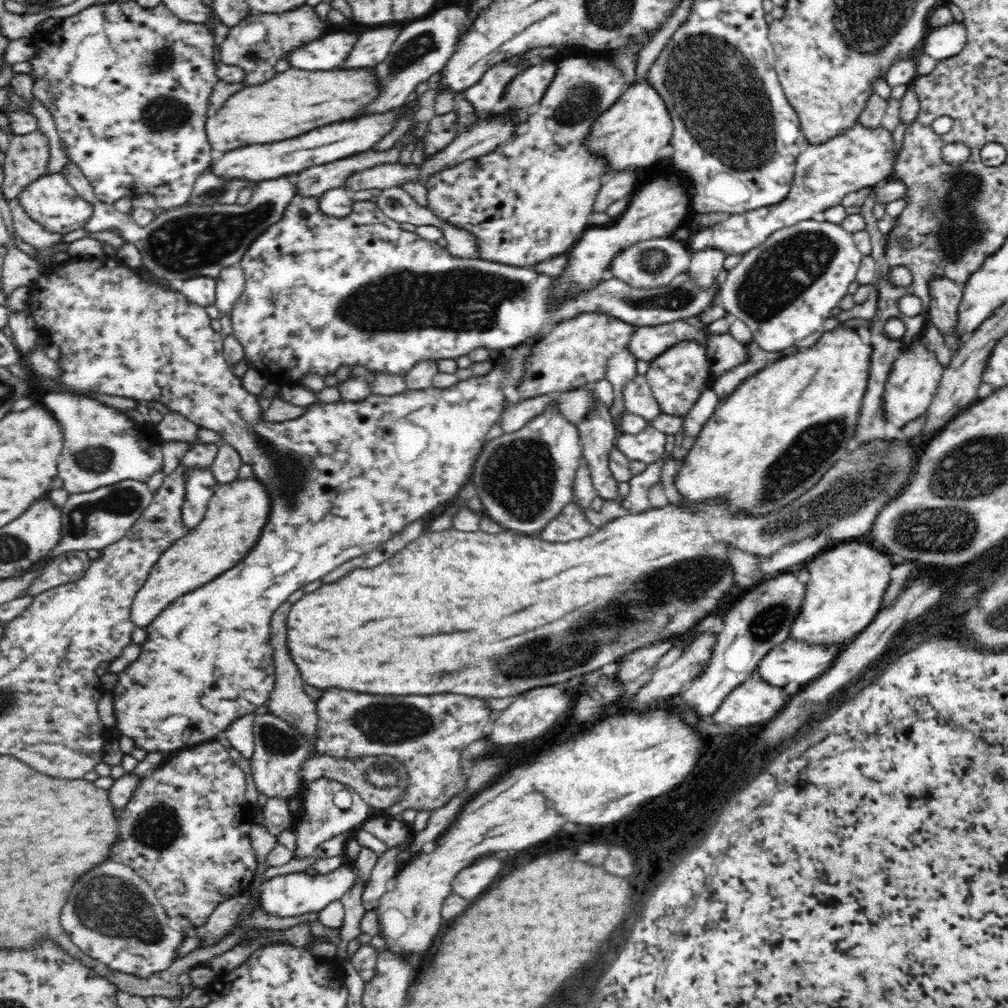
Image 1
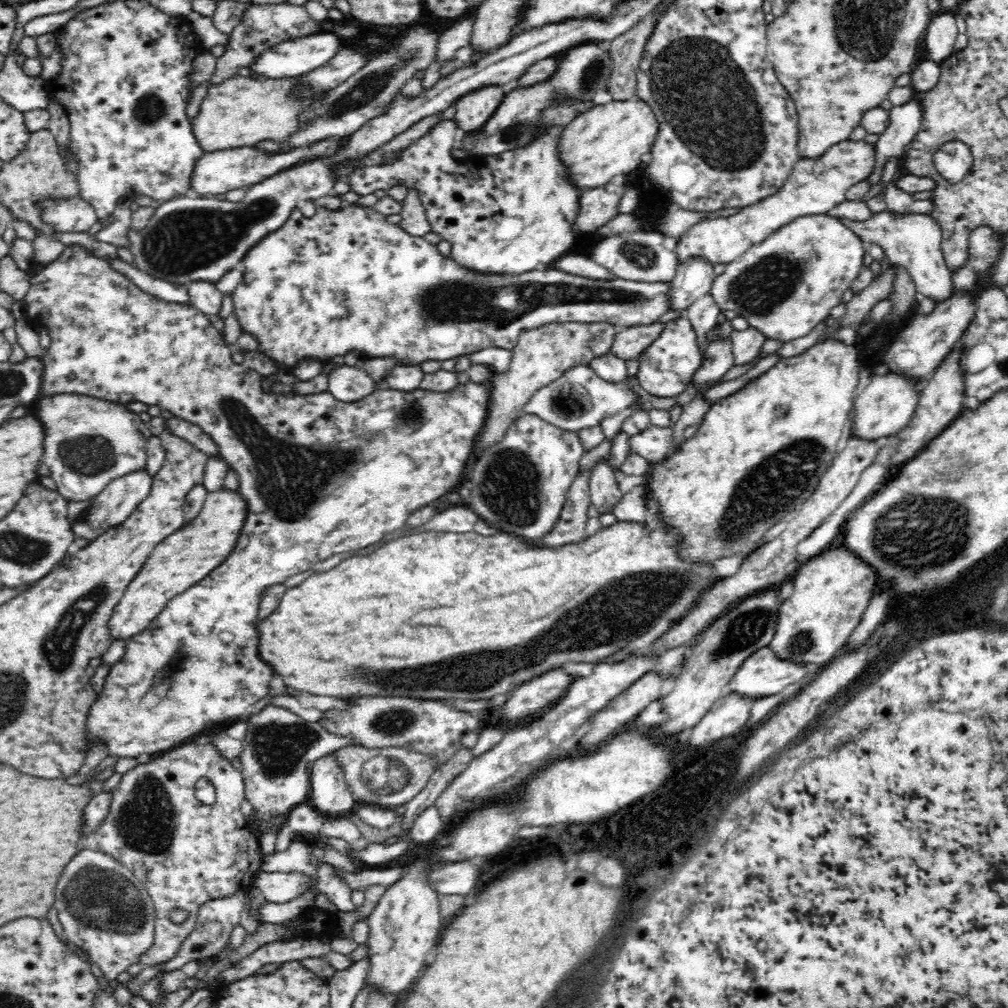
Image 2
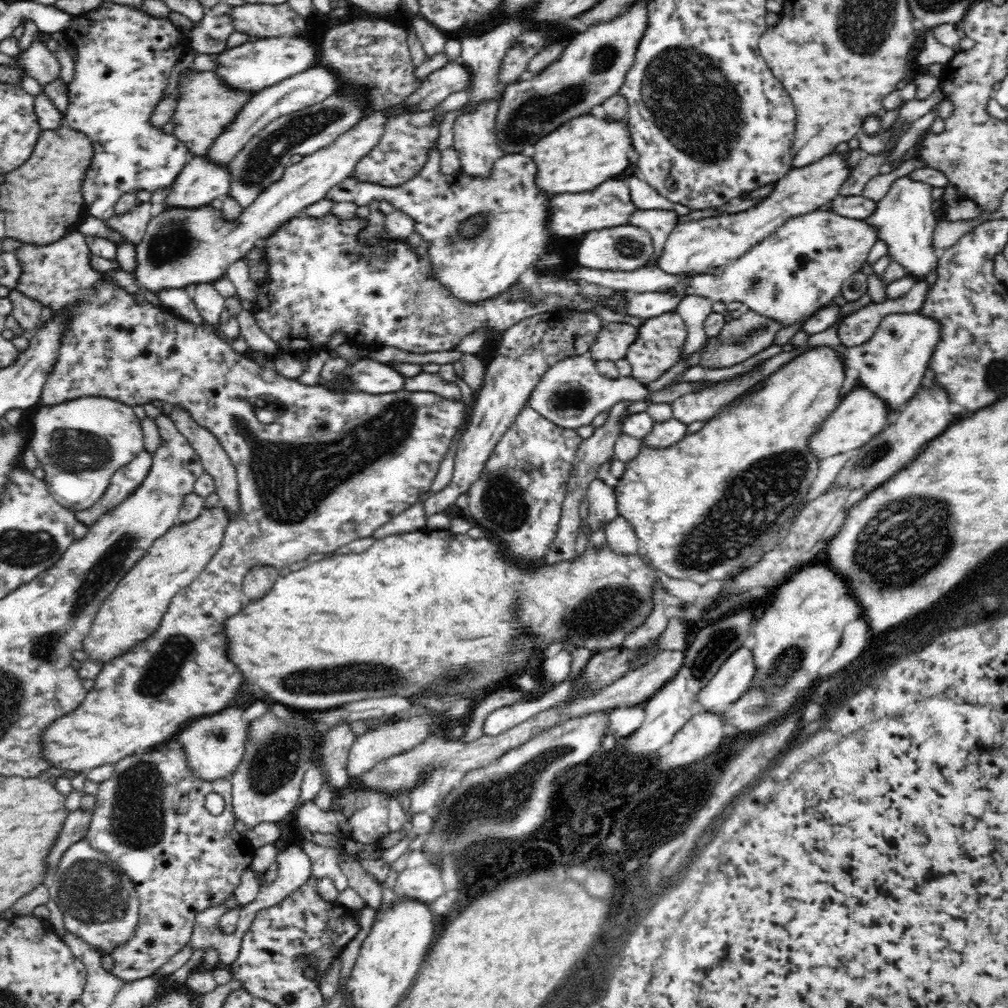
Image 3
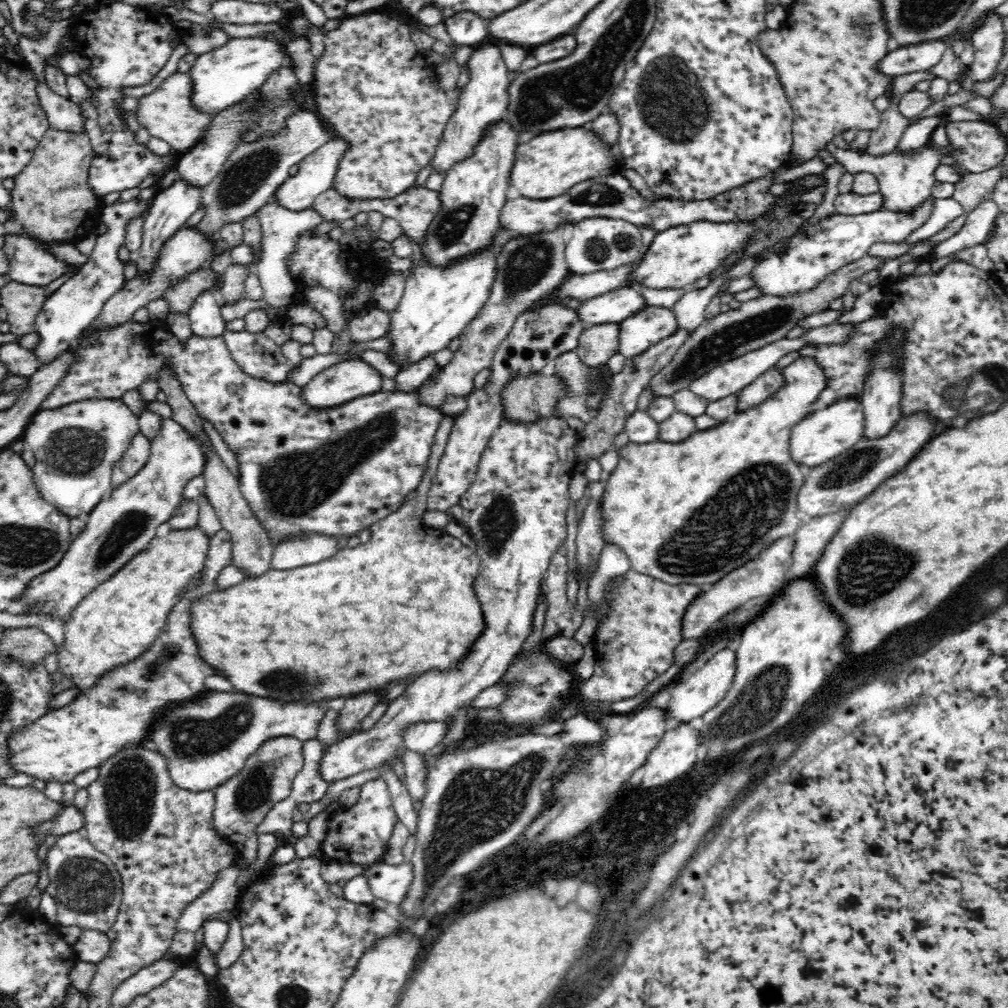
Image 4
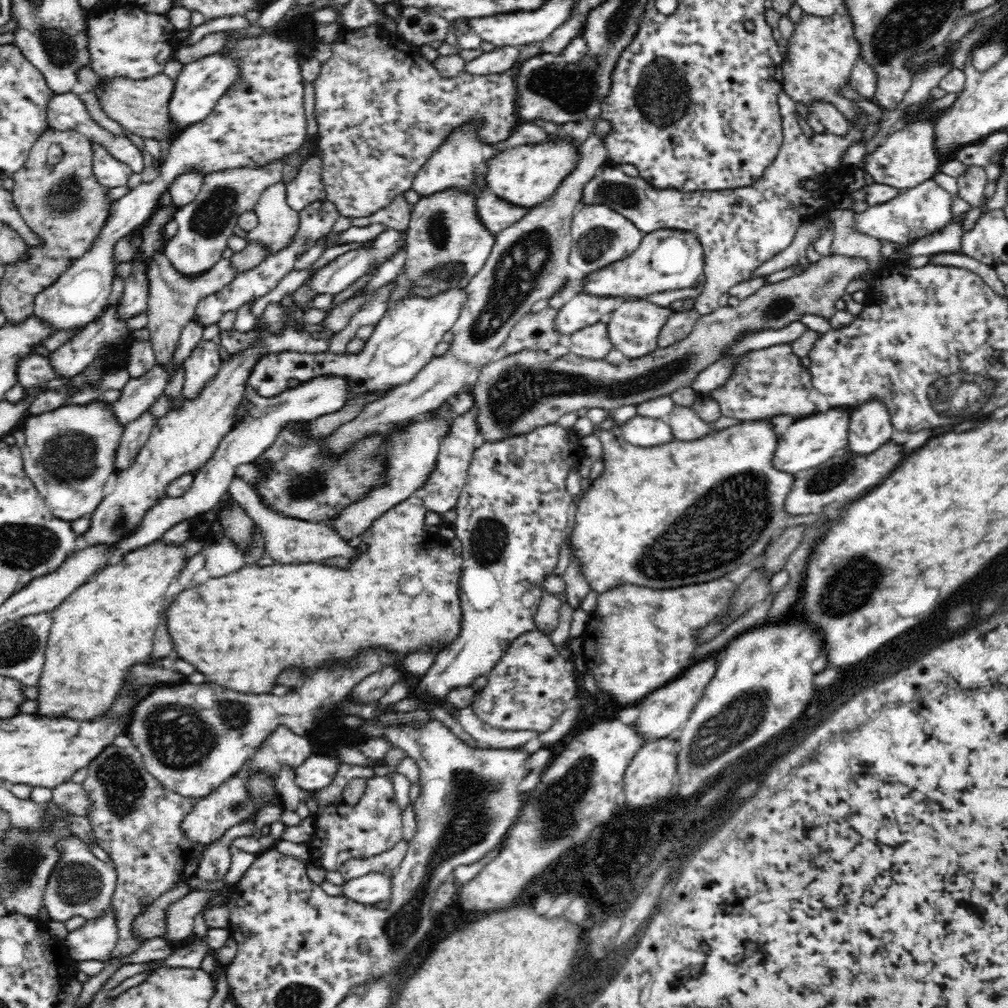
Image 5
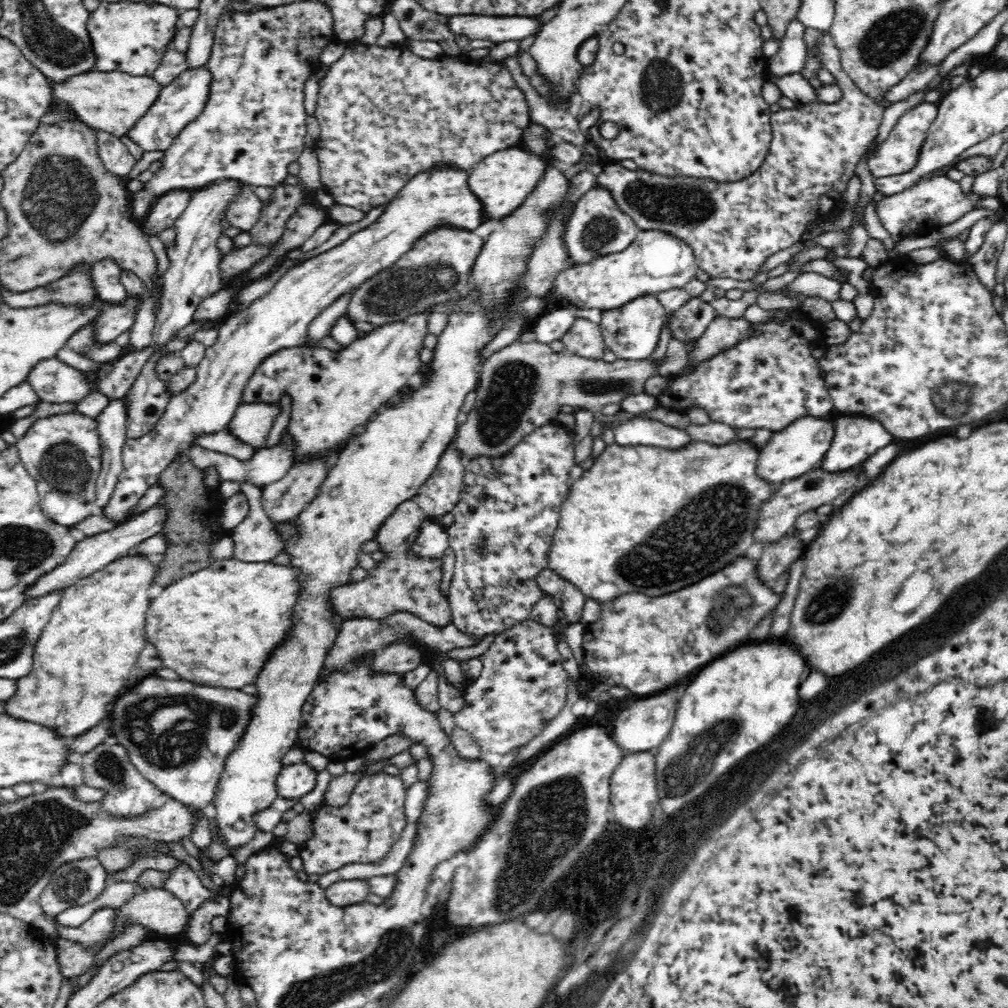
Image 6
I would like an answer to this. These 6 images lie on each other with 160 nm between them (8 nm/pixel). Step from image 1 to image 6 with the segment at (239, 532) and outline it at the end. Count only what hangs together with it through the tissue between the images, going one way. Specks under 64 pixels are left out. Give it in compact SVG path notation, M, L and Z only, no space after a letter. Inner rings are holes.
M128 554L126 556L120 556L114 562L103 566L100 570L93 572L90 576L78 579L72 586L65 588L60 596L60 604L52 611L50 620L46 623L46 626L41 632L38 642L34 647L33 665L28 676L17 678L17 691L16 694L7 700L5 714L8 714L14 718L20 718L20 720L26 720L27 722L34 722L38 725L46 726L52 731L56 731L58 735L62 735L65 738L74 738L81 736L84 732L91 730L94 726L97 726L103 719L106 719L110 710L113 708L112 702L116 702L116 698L119 698L122 688L124 688L124 682L130 678L130 670L132 666L136 664L140 652L146 648L146 610L150 606L150 598L148 598L148 589L154 584L155 576L158 574L160 563L152 562L147 556L143 554Z

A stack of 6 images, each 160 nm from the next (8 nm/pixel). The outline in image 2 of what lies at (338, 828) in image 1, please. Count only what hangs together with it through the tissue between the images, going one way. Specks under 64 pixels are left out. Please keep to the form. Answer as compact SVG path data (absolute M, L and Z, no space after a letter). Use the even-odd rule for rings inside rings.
M332 754L313 763L311 790L307 799L316 811L328 817L350 817L358 808L358 800L345 782L344 771Z

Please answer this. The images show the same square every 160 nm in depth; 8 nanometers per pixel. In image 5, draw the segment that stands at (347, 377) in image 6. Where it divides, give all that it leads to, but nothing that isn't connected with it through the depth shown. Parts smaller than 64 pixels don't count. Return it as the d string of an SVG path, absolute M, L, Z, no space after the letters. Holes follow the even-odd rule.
M466 286L438 290L435 293L436 295L431 298L423 298L410 292L404 299L397 301L386 312L386 315L380 319L380 322L375 326L373 335L365 342L365 347L358 354L334 354L332 349L318 354L300 354L290 351L262 354L254 362L254 367L248 378L248 385L252 386L260 396L272 398L288 390L288 382L292 379L304 383L318 376L336 375L352 379L352 381L358 383L358 385L354 385L355 382L351 384L349 396L352 397L358 396L362 392L368 392L368 390L386 390L388 386L397 387L411 382L418 375L418 372L422 370L423 366L426 366L426 363L429 363L435 357L434 350L436 346L444 340L444 335L447 332L452 331L455 322L462 314L462 310L464 310L464 306L468 304L468 294L465 288Z

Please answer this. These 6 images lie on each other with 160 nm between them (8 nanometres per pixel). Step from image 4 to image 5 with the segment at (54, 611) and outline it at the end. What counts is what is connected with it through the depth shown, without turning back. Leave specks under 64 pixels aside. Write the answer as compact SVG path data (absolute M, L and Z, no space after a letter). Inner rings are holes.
M290 318L287 322L289 327L281 335L272 335L268 329L262 328L259 331L259 339L255 345L242 351L239 355L232 355L230 360L222 361L222 368L218 376L205 386L202 394L197 399L183 398L184 406L177 411L168 411L162 418L159 418L152 429L148 442L140 449L135 461L126 470L117 473L114 490L106 495L102 502L96 507L90 518L90 528L77 536L79 547L93 547L96 545L106 545L112 551L118 550L117 546L122 539L128 538L131 534L137 533L135 530L143 523L148 512L157 504L161 498L167 496L167 486L184 476L184 474L194 474L199 471L212 457L218 448L220 441L232 430L232 418L234 412L242 398L245 396L246 382L250 377L254 362L258 356L268 354L268 352L290 351L300 354L324 353L324 350L331 349L331 343L326 339L312 338L307 326L299 321Z

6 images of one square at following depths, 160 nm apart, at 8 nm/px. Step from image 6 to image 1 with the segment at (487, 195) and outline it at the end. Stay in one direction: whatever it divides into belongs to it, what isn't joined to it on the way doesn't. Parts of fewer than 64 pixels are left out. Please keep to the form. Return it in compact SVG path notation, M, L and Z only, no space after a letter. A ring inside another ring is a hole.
M647 81L633 82L606 113L593 124L587 146L607 160L611 169L636 169L639 166L656 166L658 151L668 146L673 135L673 120L661 94Z

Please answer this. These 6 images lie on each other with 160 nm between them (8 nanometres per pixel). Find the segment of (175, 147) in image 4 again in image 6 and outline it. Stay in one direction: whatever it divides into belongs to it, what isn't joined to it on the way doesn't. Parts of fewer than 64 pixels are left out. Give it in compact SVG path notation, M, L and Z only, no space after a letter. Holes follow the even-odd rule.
M120 71L88 73L74 75L69 81L54 83L54 102L63 102L67 108L90 128L104 130L117 137L126 135L157 101L161 93L161 84L154 77L137 77Z

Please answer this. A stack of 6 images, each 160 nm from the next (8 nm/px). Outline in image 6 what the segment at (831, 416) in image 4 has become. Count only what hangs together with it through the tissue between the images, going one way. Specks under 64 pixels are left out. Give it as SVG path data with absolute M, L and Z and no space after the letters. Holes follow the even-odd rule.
M802 417L786 426L786 428L775 431L769 442L759 452L758 476L776 486L810 472L810 470L820 466L832 444L835 432L835 422L829 420L829 417Z

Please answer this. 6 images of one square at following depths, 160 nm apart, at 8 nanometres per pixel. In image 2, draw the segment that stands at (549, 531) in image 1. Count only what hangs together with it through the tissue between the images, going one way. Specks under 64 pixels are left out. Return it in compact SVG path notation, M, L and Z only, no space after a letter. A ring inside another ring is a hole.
M582 471L577 474L569 488L560 519L556 521L554 528L548 534L542 536L539 542L541 545L558 548L558 546L586 538L588 506L591 504L588 474L589 471Z

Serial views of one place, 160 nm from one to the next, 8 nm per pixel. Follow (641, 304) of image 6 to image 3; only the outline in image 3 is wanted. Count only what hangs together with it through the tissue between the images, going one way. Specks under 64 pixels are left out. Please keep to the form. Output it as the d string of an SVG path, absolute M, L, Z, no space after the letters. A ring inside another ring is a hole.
M677 312L646 319L645 324L639 328L638 338L630 345L627 352L627 360L633 369L631 377L645 387L662 378L670 368L674 368L674 365L683 359L681 354L687 334L686 323Z

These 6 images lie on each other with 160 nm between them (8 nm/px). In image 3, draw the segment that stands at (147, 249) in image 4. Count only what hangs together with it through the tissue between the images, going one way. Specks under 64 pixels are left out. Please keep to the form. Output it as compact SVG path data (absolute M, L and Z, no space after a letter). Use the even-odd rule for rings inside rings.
M207 155L196 156L186 163L171 186L166 207L200 208L216 198L228 196L231 189L229 162L217 164Z

